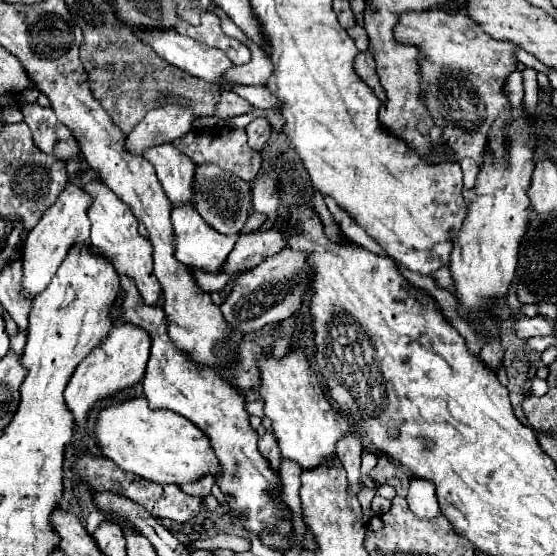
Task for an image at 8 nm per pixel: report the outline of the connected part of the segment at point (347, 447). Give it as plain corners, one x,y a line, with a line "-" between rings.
347,432
337,442
337,448
335,448
337,456
341,458
347,474
349,474
349,484
351,484
349,492
353,492
353,494
357,494
361,490
361,482
359,482
359,478
361,478
361,472
359,472
359,468
361,468
361,448
363,448
361,440
353,432

